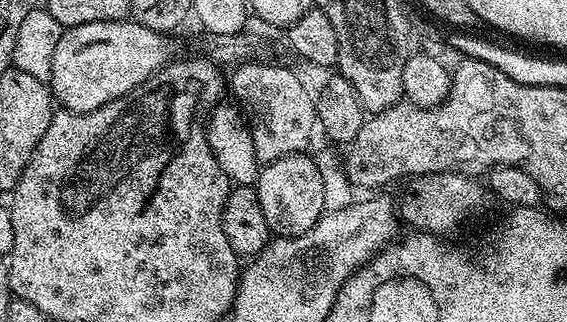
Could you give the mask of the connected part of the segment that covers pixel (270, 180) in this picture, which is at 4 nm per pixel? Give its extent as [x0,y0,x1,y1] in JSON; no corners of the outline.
[255,154,325,238]

